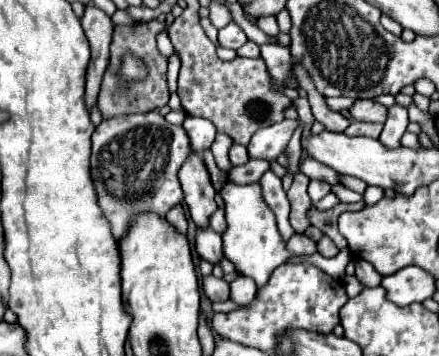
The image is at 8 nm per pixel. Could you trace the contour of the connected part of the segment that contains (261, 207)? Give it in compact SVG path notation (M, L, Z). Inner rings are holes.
M227 183L221 189L221 197L225 201L225 217L227 217L227 229L223 233L223 253L225 257L235 265L237 273L251 277L257 283L257 289L267 285L267 279L275 267L287 261L291 253L285 249L285 241L281 239L275 223L275 215L271 209L267 209L259 183L253 185L233 185Z

